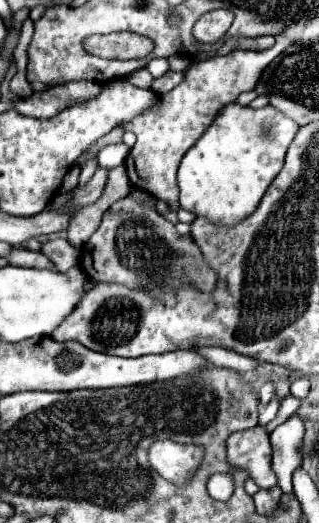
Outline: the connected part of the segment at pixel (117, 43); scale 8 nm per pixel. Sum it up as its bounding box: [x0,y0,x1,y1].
[83,32,155,60]

